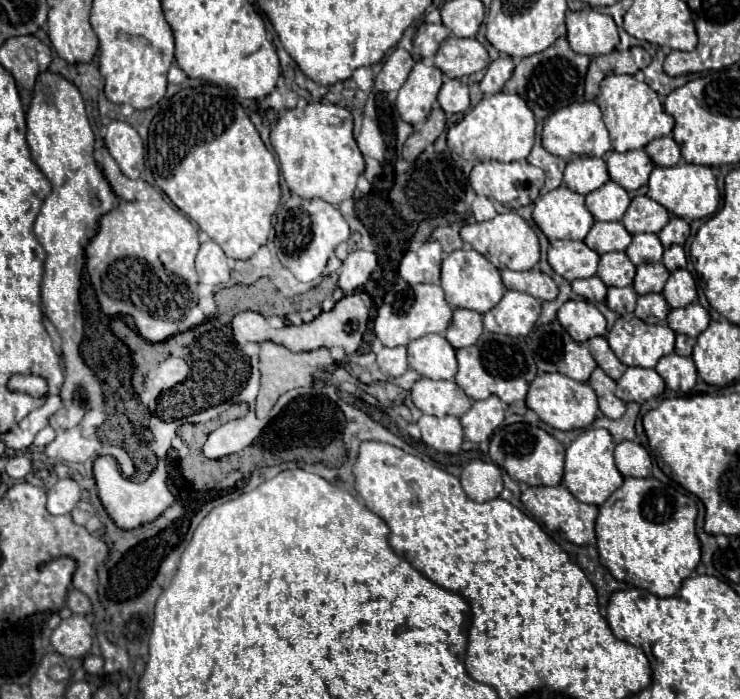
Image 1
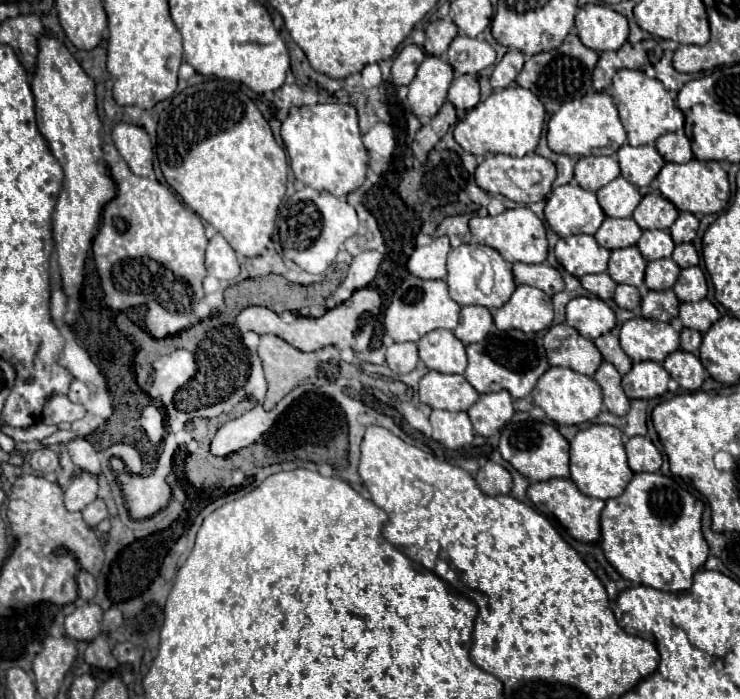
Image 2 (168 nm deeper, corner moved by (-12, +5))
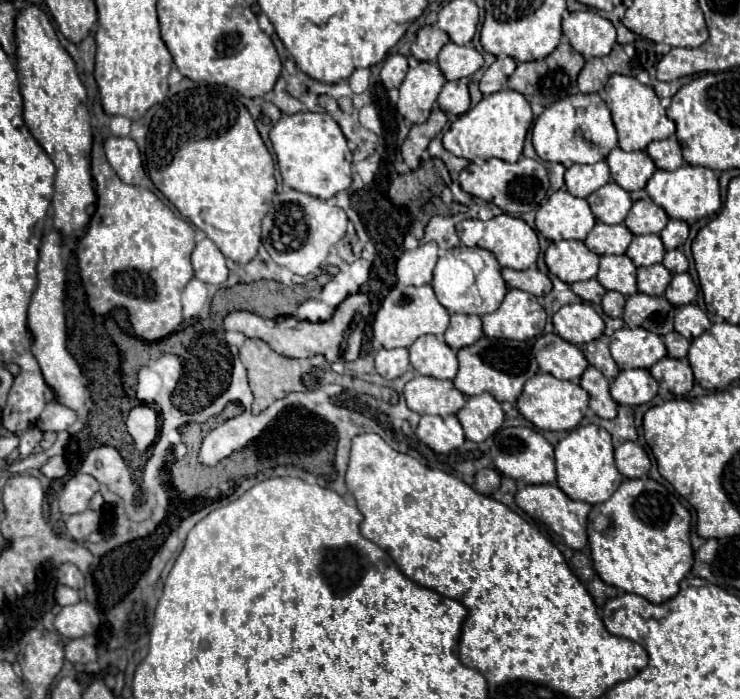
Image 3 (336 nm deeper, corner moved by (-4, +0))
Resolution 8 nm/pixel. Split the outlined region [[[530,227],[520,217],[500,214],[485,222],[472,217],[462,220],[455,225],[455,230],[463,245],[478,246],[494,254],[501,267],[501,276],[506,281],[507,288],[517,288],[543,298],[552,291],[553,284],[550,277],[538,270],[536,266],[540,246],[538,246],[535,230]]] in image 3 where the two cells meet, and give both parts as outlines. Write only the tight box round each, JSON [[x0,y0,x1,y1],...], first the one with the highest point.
[[455,214,540,271],[501,265,553,298]]

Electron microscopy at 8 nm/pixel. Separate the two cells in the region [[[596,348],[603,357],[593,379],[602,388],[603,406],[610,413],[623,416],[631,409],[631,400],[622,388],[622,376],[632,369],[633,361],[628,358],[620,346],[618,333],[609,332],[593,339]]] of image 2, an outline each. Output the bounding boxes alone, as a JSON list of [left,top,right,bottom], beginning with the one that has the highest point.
[[593,333,633,376],[593,361,631,416]]

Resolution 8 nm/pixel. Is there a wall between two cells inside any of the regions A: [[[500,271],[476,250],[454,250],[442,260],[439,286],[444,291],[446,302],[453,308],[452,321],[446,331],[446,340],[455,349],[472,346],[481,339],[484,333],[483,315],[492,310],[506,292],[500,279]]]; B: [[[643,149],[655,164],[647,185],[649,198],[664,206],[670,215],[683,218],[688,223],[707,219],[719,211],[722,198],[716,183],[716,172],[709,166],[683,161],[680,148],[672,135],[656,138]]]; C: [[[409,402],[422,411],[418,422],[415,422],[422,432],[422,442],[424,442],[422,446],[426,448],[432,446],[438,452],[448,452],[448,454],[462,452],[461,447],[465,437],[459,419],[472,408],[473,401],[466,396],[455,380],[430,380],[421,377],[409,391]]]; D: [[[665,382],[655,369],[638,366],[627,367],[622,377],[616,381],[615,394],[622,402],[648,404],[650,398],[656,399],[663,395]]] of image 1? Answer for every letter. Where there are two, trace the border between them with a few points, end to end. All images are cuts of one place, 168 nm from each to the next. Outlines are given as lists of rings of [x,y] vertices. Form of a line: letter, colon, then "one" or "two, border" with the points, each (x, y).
A: two, border (453, 309), (461, 307), (473, 309), (483, 314)
B: two, border (681, 159), (673, 165), (655, 166)
C: two, border (422, 414), (428, 413), (438, 417), (449, 414), (459, 418)
D: one

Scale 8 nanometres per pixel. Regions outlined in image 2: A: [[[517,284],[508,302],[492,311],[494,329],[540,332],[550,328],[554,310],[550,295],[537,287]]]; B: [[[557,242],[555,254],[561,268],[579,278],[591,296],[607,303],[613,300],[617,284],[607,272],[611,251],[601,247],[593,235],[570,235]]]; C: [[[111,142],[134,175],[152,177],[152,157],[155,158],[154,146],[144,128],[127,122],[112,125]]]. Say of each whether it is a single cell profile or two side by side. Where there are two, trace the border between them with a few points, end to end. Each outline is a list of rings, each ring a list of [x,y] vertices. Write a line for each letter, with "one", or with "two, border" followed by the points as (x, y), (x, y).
A: one
B: two, border (606, 272), (584, 274), (579, 278)
C: one

